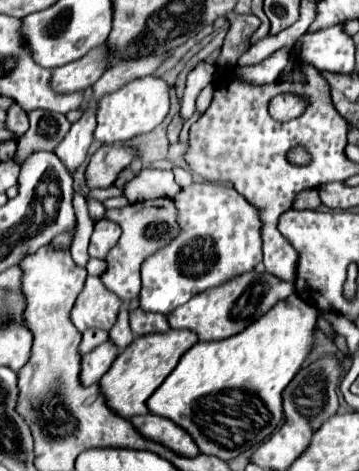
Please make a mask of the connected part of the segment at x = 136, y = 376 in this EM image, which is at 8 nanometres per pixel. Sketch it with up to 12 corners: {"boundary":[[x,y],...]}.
{"boundary":[[169,329],[137,337],[99,381],[125,419],[177,367],[197,335]]}

